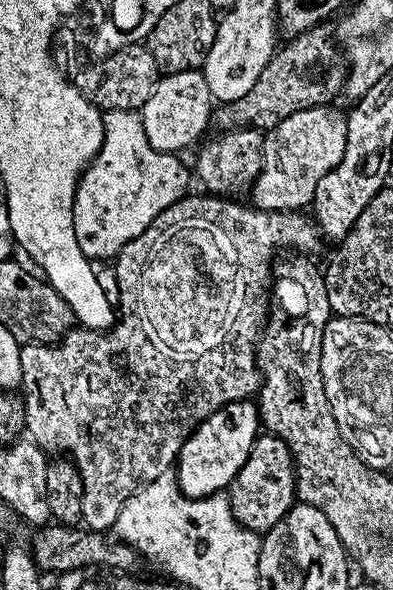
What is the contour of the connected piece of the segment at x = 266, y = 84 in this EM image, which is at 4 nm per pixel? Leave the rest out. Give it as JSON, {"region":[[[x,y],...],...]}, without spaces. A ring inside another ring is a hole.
{"region":[[[320,23],[306,29],[299,36],[290,38],[287,46],[280,48],[270,63],[261,71],[257,83],[241,95],[241,99],[233,99],[219,103],[213,109],[213,125],[216,130],[258,129],[266,131],[277,127],[281,119],[289,119],[297,111],[305,111],[316,107],[327,107],[334,97],[338,98],[342,87],[347,83],[349,66],[333,36],[330,24]]]}

